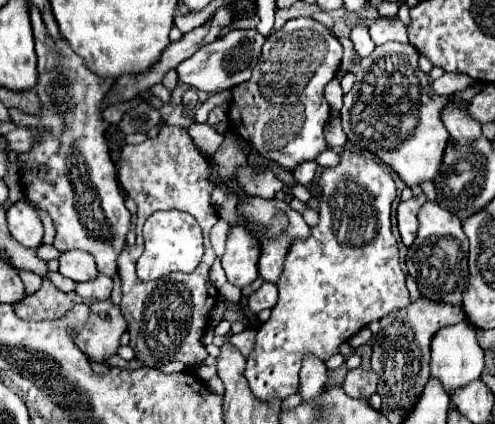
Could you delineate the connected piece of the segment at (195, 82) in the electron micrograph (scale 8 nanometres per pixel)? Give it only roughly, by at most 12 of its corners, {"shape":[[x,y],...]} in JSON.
{"shape":[[233,28],[177,68],[197,90],[251,76],[265,36]]}

